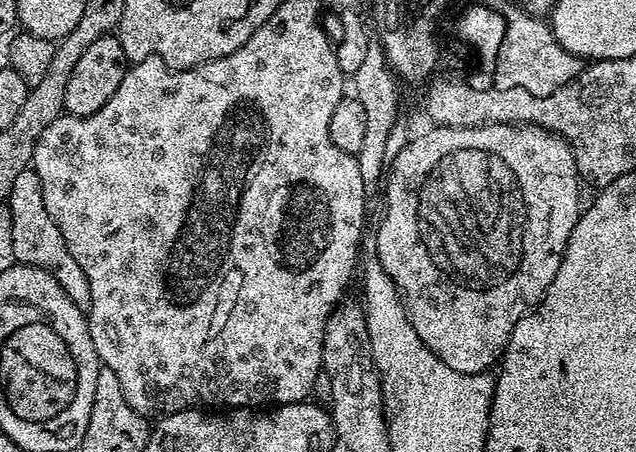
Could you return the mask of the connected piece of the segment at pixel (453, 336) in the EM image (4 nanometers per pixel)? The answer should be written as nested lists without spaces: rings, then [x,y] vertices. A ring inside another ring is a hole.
[[[487,122],[485,126],[468,128],[434,126],[427,134],[412,139],[395,158],[393,155],[392,165],[384,182],[384,220],[376,228],[378,259],[380,264],[384,264],[384,272],[388,272],[392,284],[396,284],[398,293],[402,295],[402,304],[410,316],[412,328],[416,328],[416,336],[420,336],[420,340],[424,340],[427,348],[440,360],[444,360],[448,368],[465,374],[484,374],[491,369],[493,362],[495,365],[505,354],[516,324],[542,301],[546,289],[550,287],[560,268],[560,260],[572,236],[572,228],[578,223],[578,182],[580,183],[580,175],[570,145],[551,130],[529,124]]]

